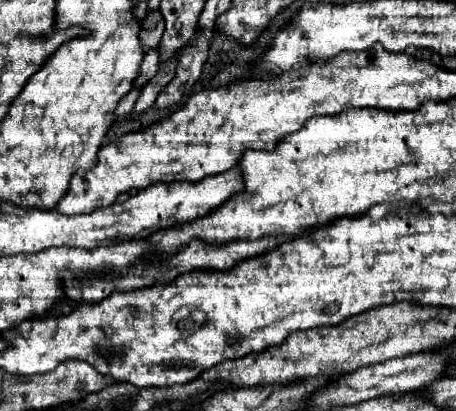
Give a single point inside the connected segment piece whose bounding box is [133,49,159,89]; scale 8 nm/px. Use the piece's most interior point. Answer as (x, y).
(149, 66)

